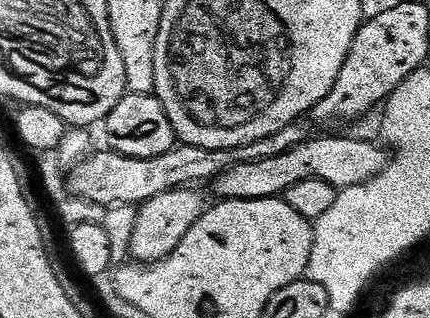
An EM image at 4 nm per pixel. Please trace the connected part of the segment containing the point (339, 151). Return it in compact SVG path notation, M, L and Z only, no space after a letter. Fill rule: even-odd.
M320 136L309 138L303 144L278 154L278 158L262 158L262 162L239 164L224 173L221 195L225 200L257 200L258 198L280 198L290 186L298 182L321 180L337 190L353 188L373 180L388 163L388 156L376 144L368 140L355 140L352 136Z

